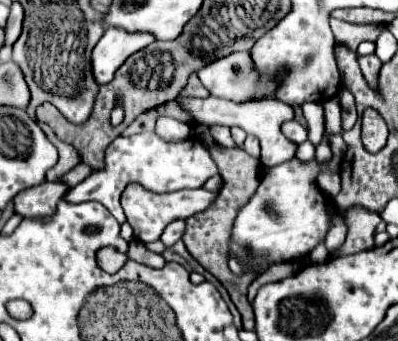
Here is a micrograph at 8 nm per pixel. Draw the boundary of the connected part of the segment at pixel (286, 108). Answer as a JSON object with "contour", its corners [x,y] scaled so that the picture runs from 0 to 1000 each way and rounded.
{"contour":[[[447,282],[447,299],[457,305],[457,317],[467,317],[487,340],[487,352],[497,364],[518,364],[518,370],[558,364],[558,370],[578,370],[578,375],[598,370],[598,375],[618,381],[623,393],[643,399],[653,411],[653,428],[658,428],[653,475],[668,481],[668,487],[678,487],[678,493],[693,487],[693,481],[709,481],[719,469],[744,463],[749,422],[739,422],[734,411],[719,411],[719,399],[709,399],[709,387],[704,387],[709,358],[739,346],[739,317],[729,305],[719,305],[719,299],[709,299],[709,293],[638,293],[638,299],[593,305],[593,299],[538,287],[538,282],[523,282],[513,293]]]}

